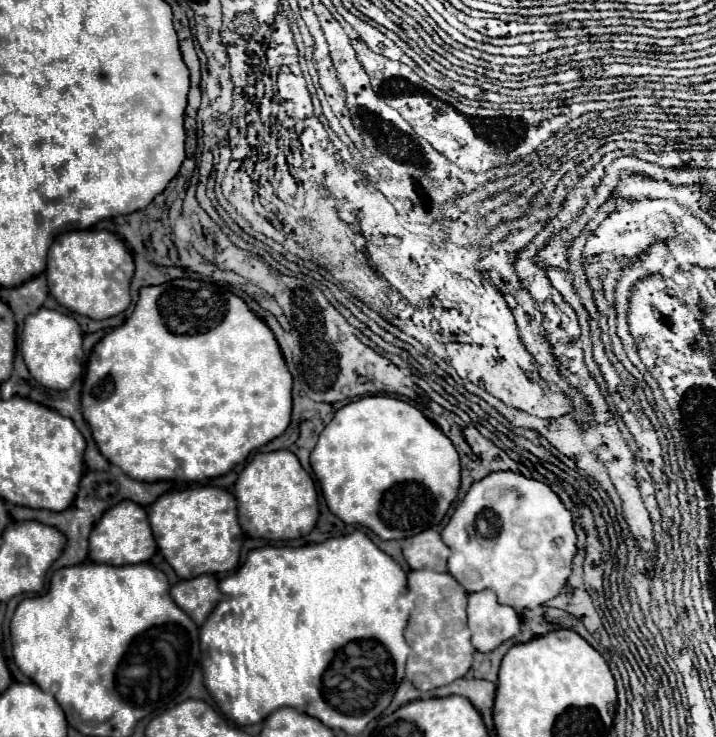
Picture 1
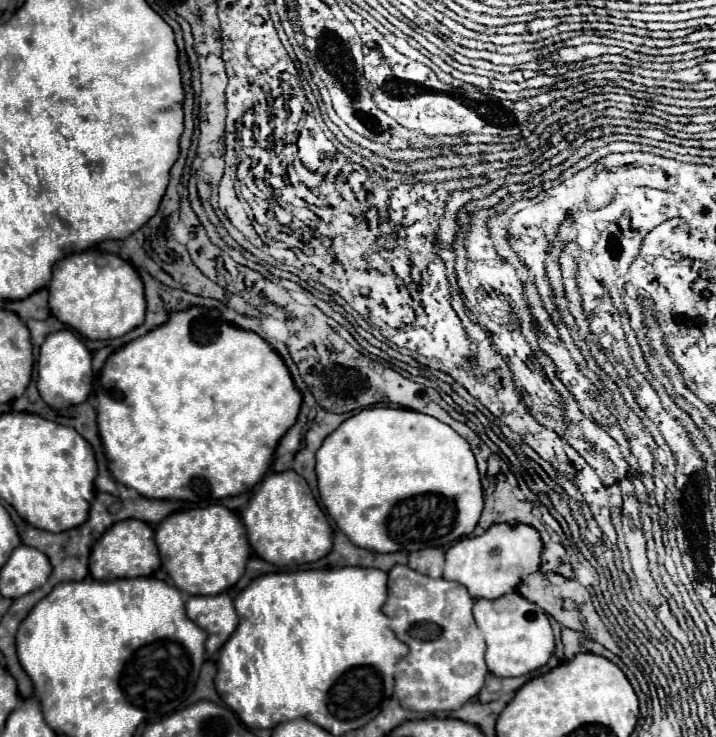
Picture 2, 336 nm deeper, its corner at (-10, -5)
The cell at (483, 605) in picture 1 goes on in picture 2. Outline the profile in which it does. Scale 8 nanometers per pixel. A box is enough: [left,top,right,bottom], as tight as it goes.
[474,590,556,676]

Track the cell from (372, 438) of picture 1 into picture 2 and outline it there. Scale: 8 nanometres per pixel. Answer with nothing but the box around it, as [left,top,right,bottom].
[316,406,484,554]

